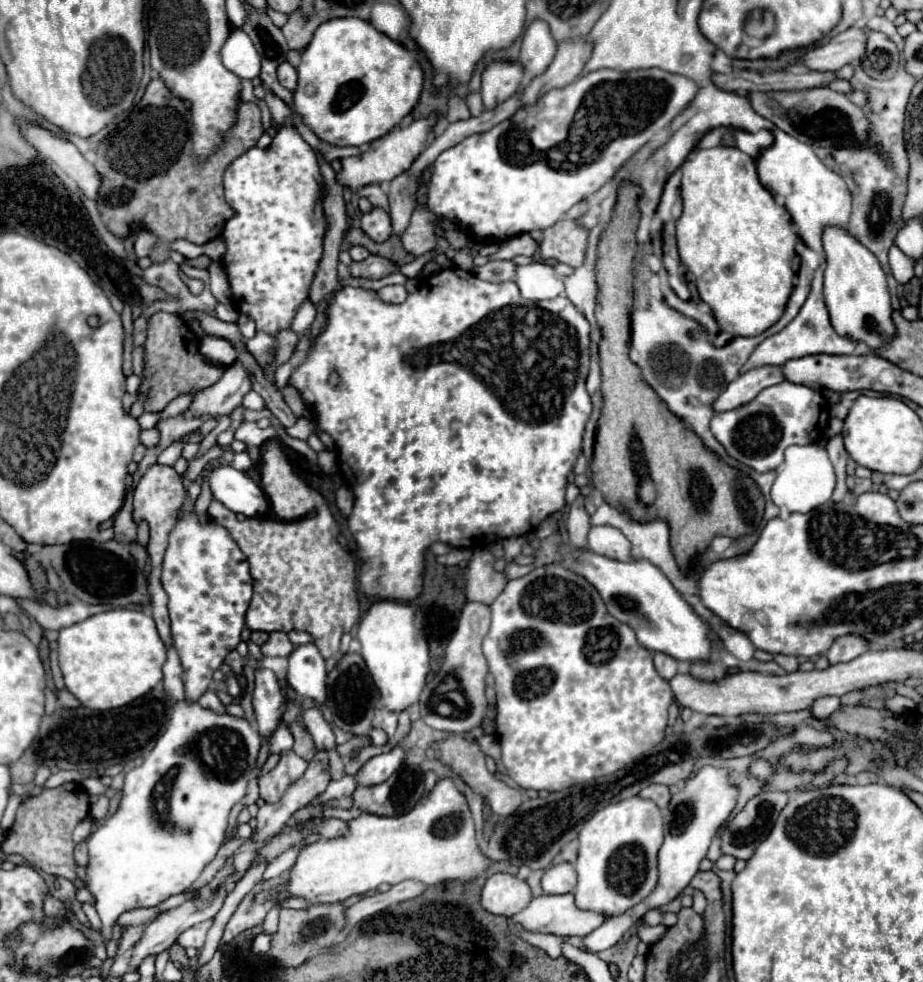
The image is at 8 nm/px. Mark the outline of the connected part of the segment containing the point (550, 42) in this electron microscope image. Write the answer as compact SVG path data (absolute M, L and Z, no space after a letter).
M535 19L523 35L521 53L519 53L519 63L525 67L527 79L543 73L549 67L555 49L557 43L549 31L549 23L545 23L543 19Z

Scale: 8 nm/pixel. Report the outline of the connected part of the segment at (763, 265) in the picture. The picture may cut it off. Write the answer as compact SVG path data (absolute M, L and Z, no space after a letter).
M713 147L713 149L695 149L689 159L681 165L681 173L683 173L683 183L681 183L681 197L683 197L683 215L677 221L677 248L679 257L683 261L683 265L687 267L686 278L697 286L699 297L713 309L713 315L721 327L721 331L727 331L731 335L741 335L741 337L755 337L759 333L763 333L765 329L769 329L773 323L779 321L779 317L785 311L785 305L789 301L791 289L793 289L793 267L791 261L795 257L795 243L797 243L797 233L791 225L791 217L787 213L785 207L779 207L773 199L773 195L761 187L759 179L757 179L757 171L755 171L755 161L745 155L743 151L739 151L737 147Z

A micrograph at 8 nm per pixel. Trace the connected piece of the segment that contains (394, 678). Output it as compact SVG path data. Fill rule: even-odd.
M387 599L375 601L359 621L357 639L361 641L361 655L381 693L383 705L391 711L403 711L411 707L415 701L419 701L419 695L425 687L425 679L429 673L429 645L425 639L425 615L421 615L421 609L417 609L413 603L387 601Z

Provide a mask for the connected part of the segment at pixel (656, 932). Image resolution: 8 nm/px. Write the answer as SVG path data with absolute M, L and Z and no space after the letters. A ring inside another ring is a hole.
M667 925L641 927L641 929L639 929L639 939L641 939L643 943L647 943L647 945L653 945L653 943L657 943L659 939L663 939L667 931L669 931L669 927L667 927Z

